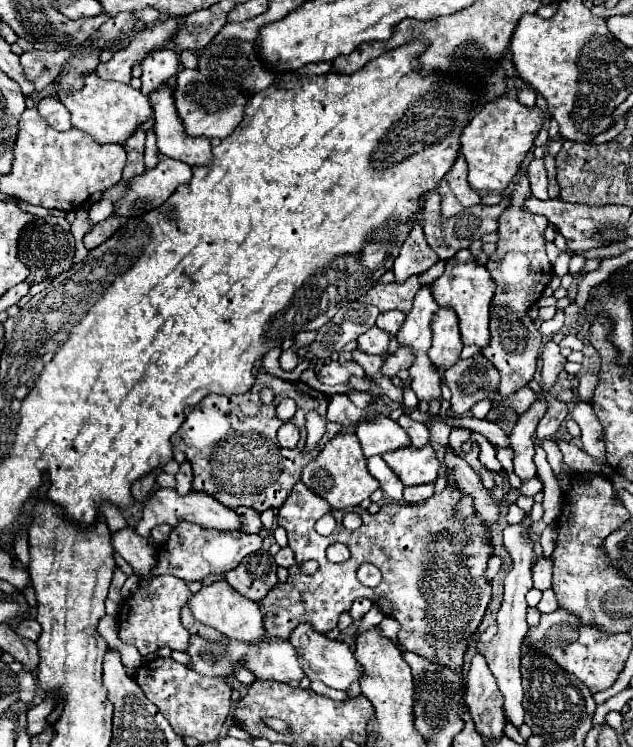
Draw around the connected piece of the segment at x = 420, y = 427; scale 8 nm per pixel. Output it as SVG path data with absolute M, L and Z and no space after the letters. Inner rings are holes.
M402 414L398 419L398 424L406 430L414 448L424 448L428 444L428 426L426 424L414 422L408 414Z

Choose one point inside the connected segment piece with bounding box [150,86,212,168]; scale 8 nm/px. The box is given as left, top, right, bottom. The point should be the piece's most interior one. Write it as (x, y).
(172, 142)

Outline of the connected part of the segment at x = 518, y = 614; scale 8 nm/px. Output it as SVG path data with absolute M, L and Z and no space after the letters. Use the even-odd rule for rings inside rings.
M530 514L522 518L520 524L510 524L504 528L504 548L512 558L512 570L506 574L504 580L504 600L498 610L498 632L496 636L482 646L482 654L496 678L496 684L504 696L504 716L516 728L524 724L524 708L522 708L522 680L520 680L520 648L522 638L528 632L526 622L526 592L532 588L532 564L534 564L534 540L532 540L532 520Z

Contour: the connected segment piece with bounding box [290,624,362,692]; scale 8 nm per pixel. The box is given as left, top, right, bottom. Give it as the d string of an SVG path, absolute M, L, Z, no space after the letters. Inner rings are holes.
M300 624L292 632L290 642L302 656L302 666L310 680L320 680L330 688L344 690L344 692L350 688L352 682L362 682L362 664L358 664L358 660L354 660L354 650L346 642L330 640L328 636L318 634L310 624Z

